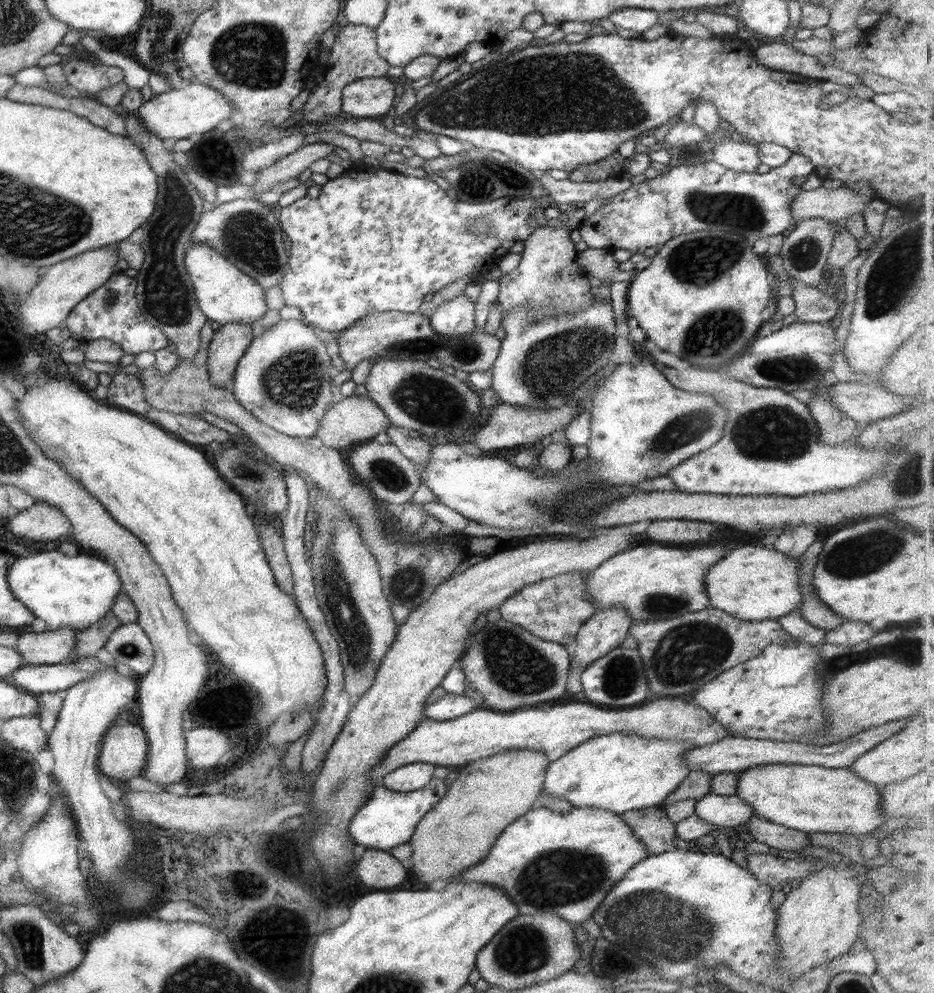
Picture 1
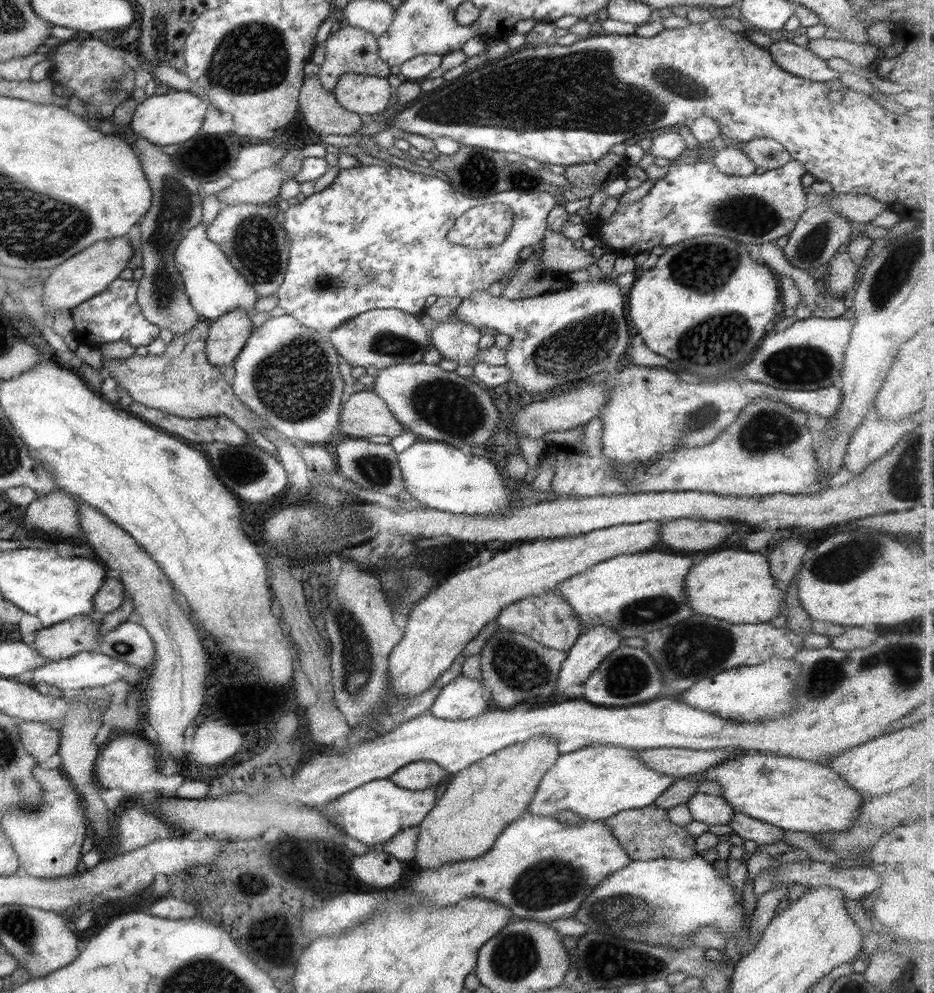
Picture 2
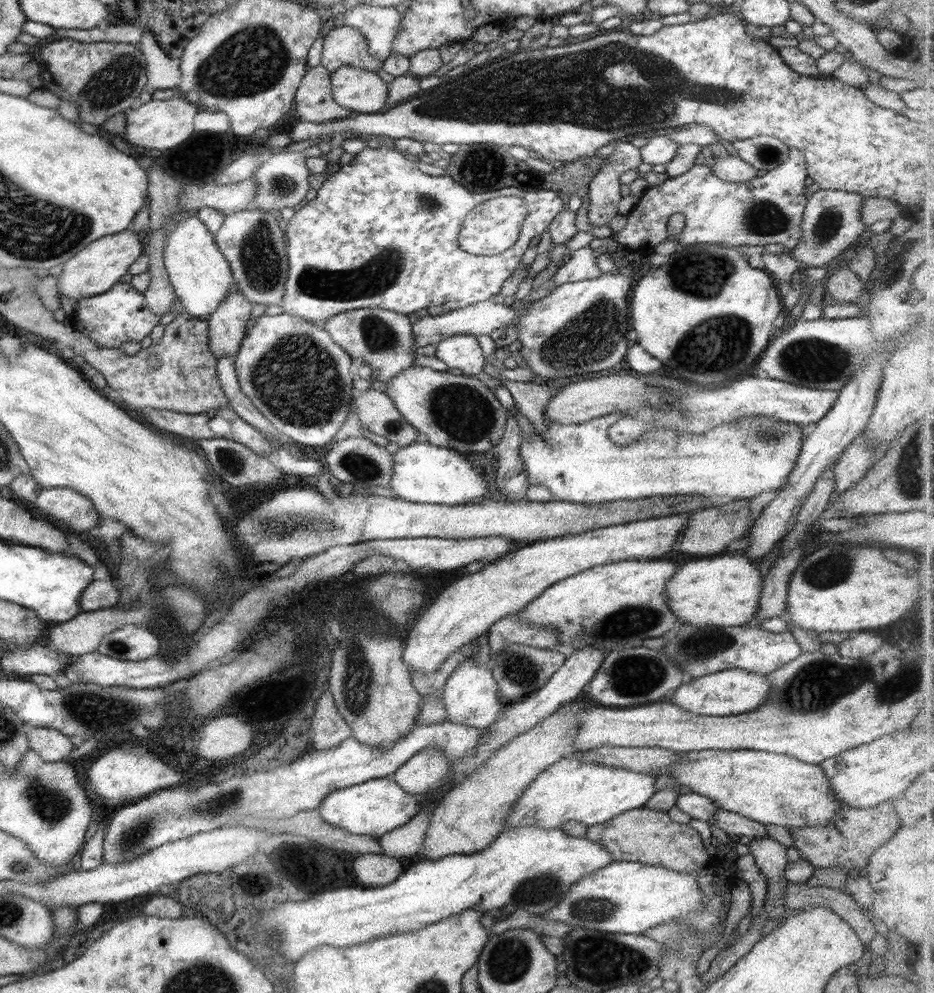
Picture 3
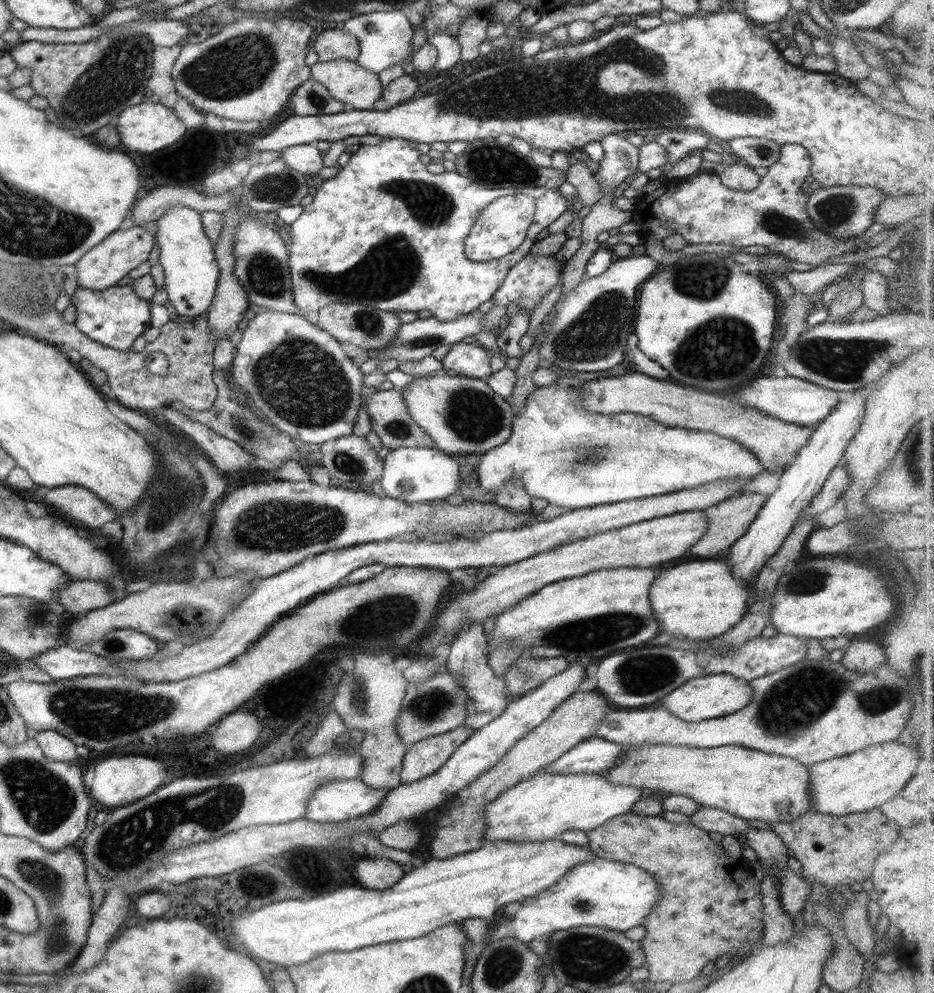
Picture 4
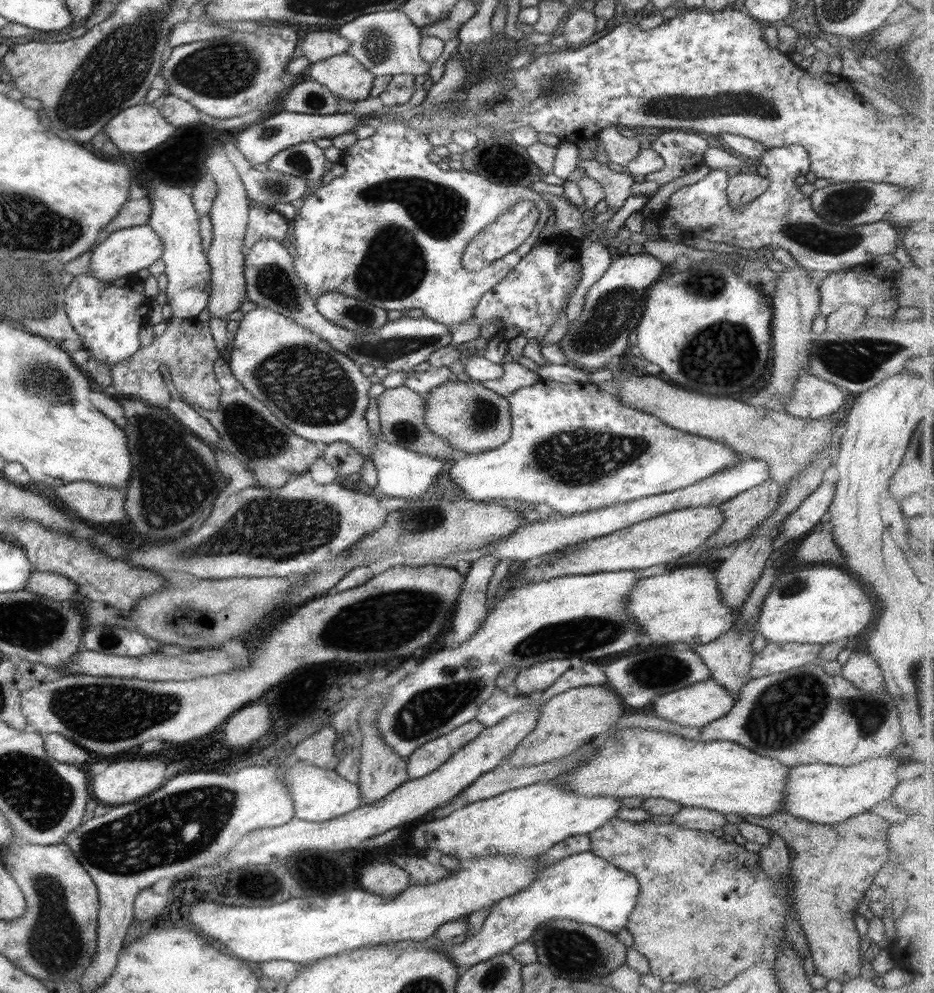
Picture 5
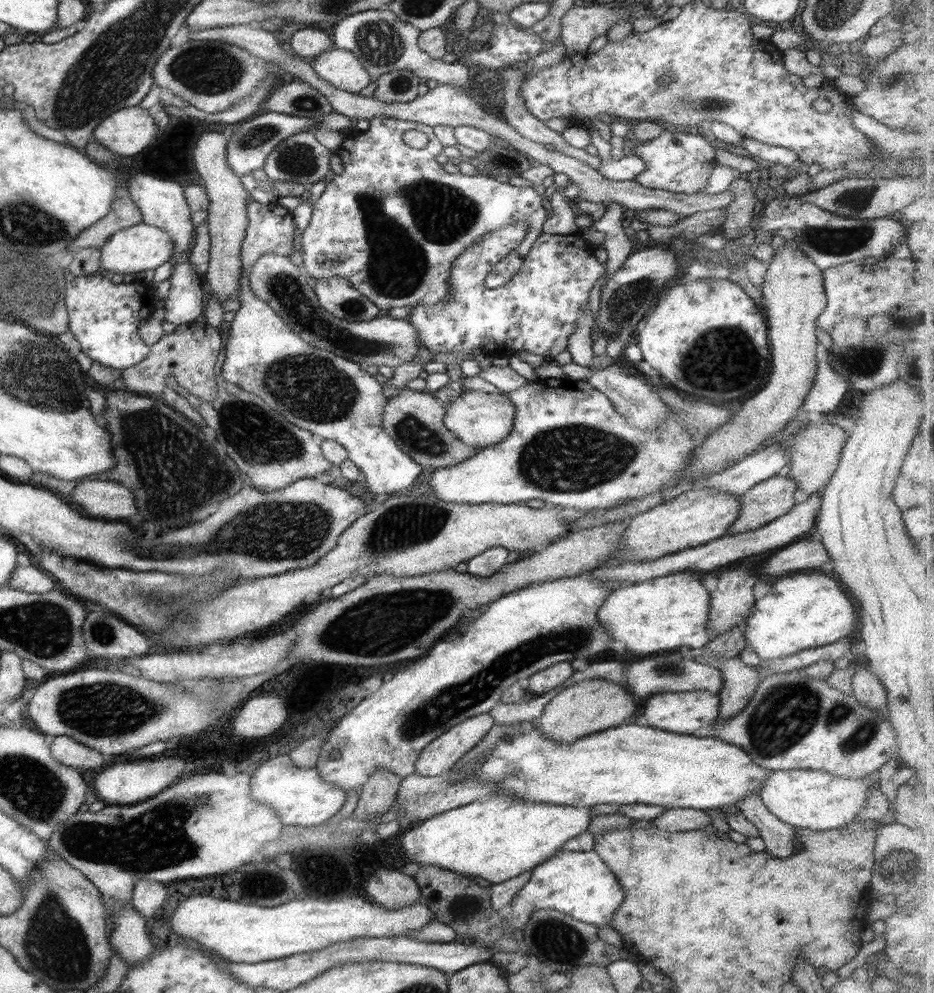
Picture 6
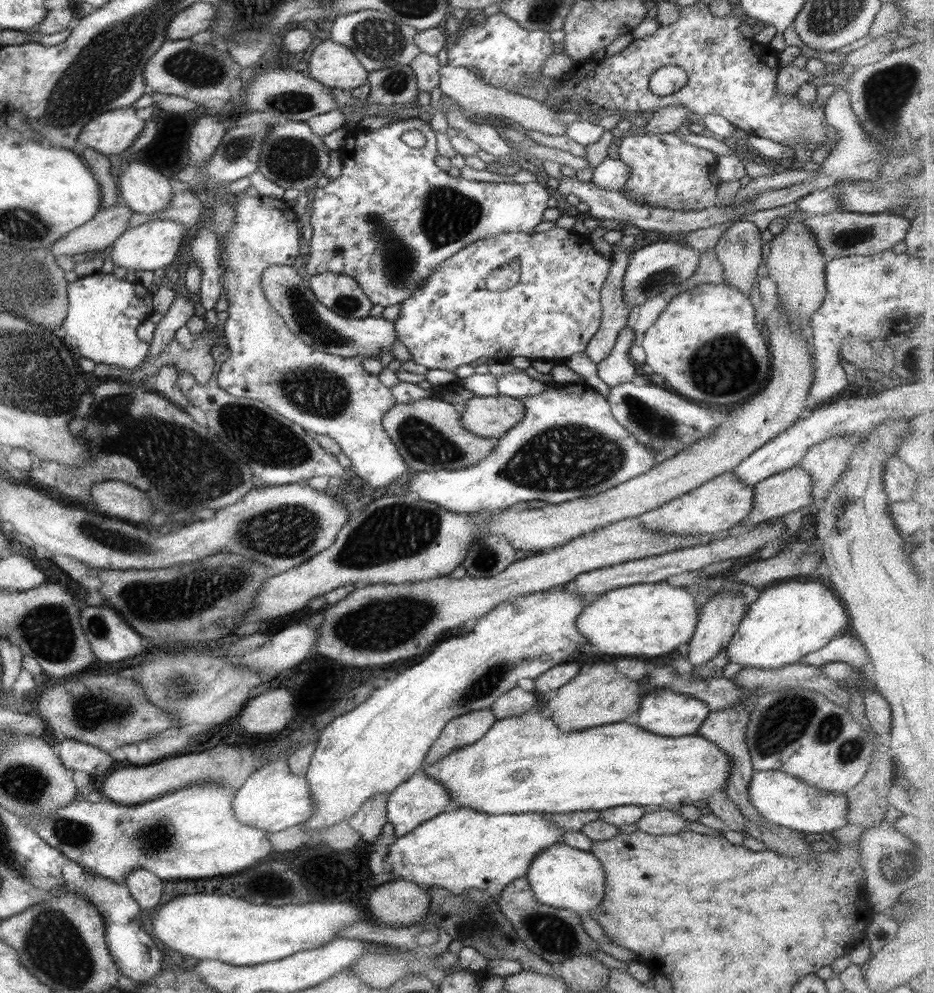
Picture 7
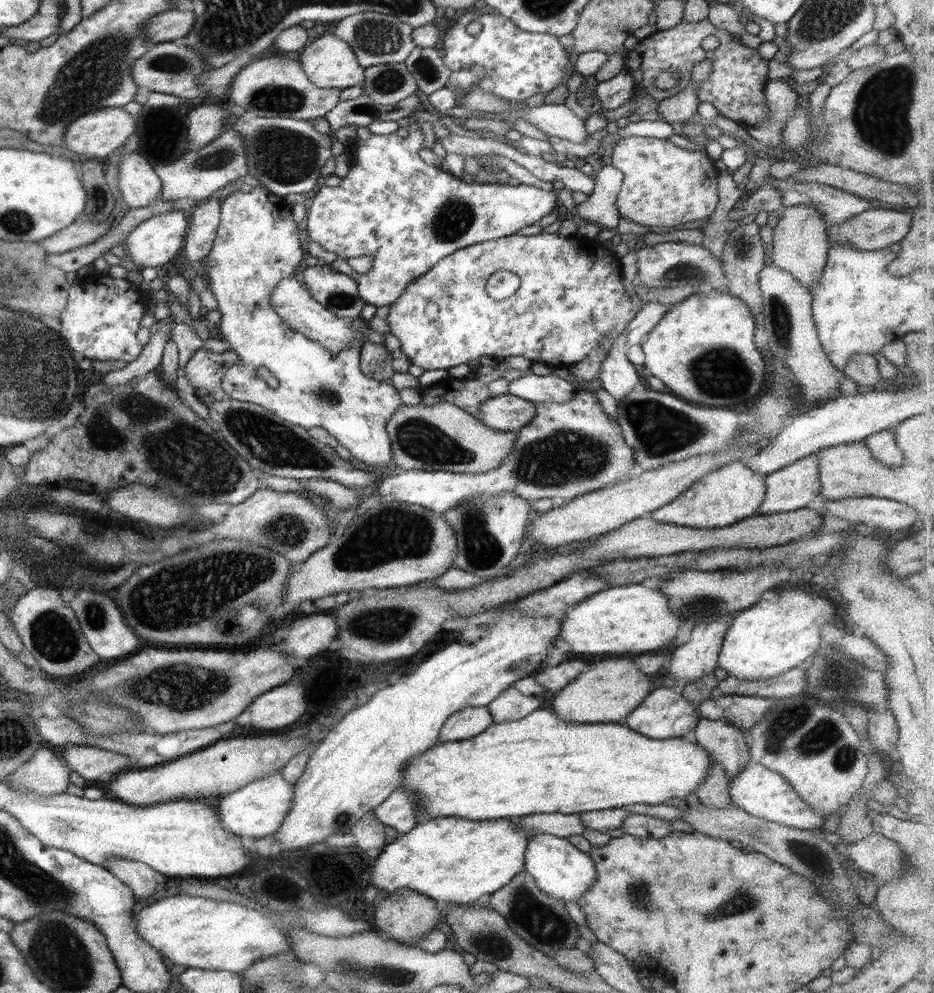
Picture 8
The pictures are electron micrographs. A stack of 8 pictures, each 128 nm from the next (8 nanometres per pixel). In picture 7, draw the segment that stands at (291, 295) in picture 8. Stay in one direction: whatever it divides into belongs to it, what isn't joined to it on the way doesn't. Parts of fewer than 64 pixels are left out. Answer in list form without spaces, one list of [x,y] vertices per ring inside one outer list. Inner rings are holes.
[[[274,264],[261,273],[261,288],[271,308],[284,319],[285,326],[311,349],[341,358],[377,358],[381,350],[391,350],[396,339],[394,324],[382,317],[347,319],[325,308],[309,290],[302,276],[290,266]]]

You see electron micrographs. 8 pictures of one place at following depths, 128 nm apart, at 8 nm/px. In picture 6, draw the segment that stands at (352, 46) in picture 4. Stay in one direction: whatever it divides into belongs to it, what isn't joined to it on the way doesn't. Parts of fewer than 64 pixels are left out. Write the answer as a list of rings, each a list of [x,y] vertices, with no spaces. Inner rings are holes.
[[[307,25],[307,27],[299,26],[291,36],[290,50],[295,56],[312,57],[317,56],[320,52],[325,52],[327,49],[332,49],[334,44],[332,38],[320,29],[314,29]]]

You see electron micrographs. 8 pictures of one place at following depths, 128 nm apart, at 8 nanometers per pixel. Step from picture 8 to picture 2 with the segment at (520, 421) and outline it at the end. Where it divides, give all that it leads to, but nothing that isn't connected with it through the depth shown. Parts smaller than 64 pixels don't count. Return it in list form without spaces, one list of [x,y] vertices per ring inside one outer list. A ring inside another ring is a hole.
[[[422,361],[415,364],[392,364],[379,370],[371,385],[372,391],[387,405],[395,420],[412,432],[417,439],[451,444],[463,450],[465,446],[477,446],[487,442],[497,431],[499,412],[487,395],[487,391],[469,378],[458,376],[453,371],[443,371],[437,365],[426,364]]]

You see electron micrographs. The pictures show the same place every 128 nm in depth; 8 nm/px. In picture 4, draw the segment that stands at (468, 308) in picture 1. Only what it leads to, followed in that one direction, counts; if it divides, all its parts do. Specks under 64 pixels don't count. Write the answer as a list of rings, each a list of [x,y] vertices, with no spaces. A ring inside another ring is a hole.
[[[456,343],[440,361],[442,366],[433,374],[444,374],[447,370],[453,370],[457,375],[467,378],[484,380],[491,374],[489,367],[489,352],[479,344]]]

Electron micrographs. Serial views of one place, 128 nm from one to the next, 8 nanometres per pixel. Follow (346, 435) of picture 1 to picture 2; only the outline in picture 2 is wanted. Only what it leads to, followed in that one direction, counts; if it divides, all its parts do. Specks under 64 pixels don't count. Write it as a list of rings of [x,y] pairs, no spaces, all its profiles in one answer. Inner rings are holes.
[[[364,390],[355,391],[342,403],[338,424],[339,432],[360,439],[380,434],[391,439],[404,428],[379,396]]]

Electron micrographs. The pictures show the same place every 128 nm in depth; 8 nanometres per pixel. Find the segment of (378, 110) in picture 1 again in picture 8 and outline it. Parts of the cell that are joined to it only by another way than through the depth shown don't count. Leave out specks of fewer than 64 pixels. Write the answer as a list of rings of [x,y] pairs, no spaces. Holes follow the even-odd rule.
[[[333,33],[312,40],[308,46],[304,47],[299,57],[299,63],[309,83],[317,88],[333,88],[340,91],[358,83],[361,84],[364,78],[364,69],[361,69],[349,45]]]

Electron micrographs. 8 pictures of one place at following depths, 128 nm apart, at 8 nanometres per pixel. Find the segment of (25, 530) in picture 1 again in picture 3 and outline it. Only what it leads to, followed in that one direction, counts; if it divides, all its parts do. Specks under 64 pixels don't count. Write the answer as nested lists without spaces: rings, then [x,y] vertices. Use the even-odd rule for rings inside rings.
[[[40,488],[32,503],[49,523],[57,520],[57,524],[75,532],[91,530],[101,519],[93,503],[73,489]]]

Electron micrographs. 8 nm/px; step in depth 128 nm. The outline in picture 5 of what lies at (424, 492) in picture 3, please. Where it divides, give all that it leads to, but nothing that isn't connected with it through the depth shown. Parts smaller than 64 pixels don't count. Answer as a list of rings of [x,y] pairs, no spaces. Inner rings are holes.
[[[256,306],[243,313],[231,342],[229,370],[235,380],[248,390],[267,410],[297,436],[311,442],[329,444],[343,441],[352,446],[364,460],[373,464],[377,479],[377,488],[389,498],[415,498],[425,492],[440,471],[443,461],[435,460],[425,454],[405,450],[402,446],[386,443],[381,436],[372,437],[363,417],[369,402],[371,383],[359,371],[359,365],[343,354],[329,348],[329,345],[316,334],[295,324],[288,316],[274,313],[272,310]]]

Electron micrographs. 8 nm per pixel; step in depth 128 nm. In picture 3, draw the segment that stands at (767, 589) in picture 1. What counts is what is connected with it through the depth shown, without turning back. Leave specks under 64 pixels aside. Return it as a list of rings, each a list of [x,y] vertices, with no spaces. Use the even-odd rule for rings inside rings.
[[[724,553],[713,558],[703,558],[678,566],[662,590],[666,605],[673,613],[677,625],[703,627],[743,627],[750,623],[757,612],[762,580],[756,568],[743,555]]]

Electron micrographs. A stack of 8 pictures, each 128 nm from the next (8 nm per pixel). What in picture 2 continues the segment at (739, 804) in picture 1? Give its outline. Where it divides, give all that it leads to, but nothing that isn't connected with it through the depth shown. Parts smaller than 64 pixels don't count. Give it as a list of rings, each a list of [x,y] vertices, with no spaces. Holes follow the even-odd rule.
[[[692,794],[685,802],[692,820],[703,824],[726,824],[734,810],[717,795]]]

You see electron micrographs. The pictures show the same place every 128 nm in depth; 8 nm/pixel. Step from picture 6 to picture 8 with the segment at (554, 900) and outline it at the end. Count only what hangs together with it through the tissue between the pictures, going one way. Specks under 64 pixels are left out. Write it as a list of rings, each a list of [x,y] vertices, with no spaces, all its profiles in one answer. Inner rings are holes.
[[[533,833],[526,838],[523,870],[530,874],[541,892],[564,901],[575,901],[594,881],[593,861],[587,853],[579,852],[566,838],[545,833]]]

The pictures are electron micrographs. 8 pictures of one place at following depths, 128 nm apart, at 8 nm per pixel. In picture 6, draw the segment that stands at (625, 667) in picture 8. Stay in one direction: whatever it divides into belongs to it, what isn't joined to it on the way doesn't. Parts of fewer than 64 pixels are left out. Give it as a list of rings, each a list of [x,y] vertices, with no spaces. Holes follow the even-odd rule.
[[[589,677],[570,685],[553,696],[544,706],[541,716],[534,721],[535,726],[546,739],[572,743],[582,736],[619,726],[624,718],[637,712],[636,701],[621,683]]]

